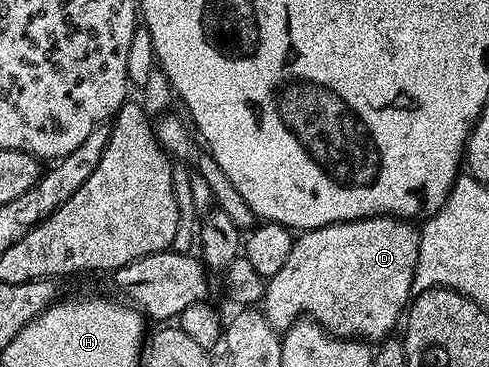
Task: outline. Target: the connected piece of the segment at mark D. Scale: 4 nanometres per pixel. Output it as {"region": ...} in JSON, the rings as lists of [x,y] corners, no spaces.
{"region":[[[376,216],[374,218],[362,218],[361,220],[353,220],[352,222],[334,222],[328,226],[322,226],[316,230],[302,231],[294,239],[291,245],[289,257],[285,260],[285,264],[281,264],[281,268],[275,275],[267,279],[267,290],[263,294],[261,309],[263,315],[269,320],[269,324],[280,332],[289,329],[294,322],[306,316],[312,322],[322,326],[328,334],[334,334],[336,338],[358,338],[360,340],[382,340],[392,333],[391,330],[395,325],[400,325],[401,319],[404,317],[405,311],[408,309],[409,303],[413,297],[411,285],[413,284],[413,276],[417,268],[417,252],[419,251],[419,230],[416,229],[410,221],[402,218],[392,218],[390,216]]]}

